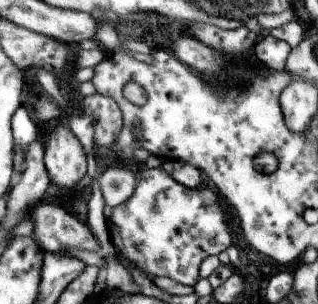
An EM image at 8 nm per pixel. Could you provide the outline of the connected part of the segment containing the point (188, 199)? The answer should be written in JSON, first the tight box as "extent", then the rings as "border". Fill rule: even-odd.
{"extent":[110,166,231,286],"border":[[[162,166],[143,170],[135,194],[125,203],[113,208],[110,235],[120,256],[134,263],[150,278],[167,276],[181,284],[195,286],[199,281],[199,266],[205,258],[225,252],[231,244],[229,224],[219,206],[217,194],[211,188],[187,188],[177,182]]]}

